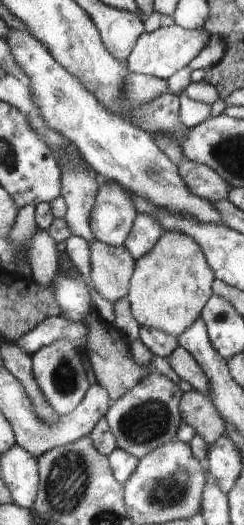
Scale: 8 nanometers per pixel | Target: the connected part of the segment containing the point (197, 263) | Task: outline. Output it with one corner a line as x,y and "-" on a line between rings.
163,231
143,256
134,260
126,294
131,316
138,326
179,336
198,316
212,295
214,276
197,243
186,234

